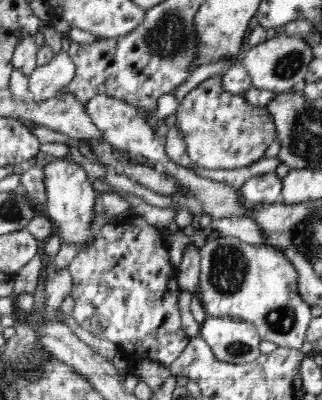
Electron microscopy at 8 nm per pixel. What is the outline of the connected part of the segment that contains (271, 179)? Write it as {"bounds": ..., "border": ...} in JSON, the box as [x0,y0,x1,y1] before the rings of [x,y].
{"bounds":[241,171,282,204],"border":[[[274,171],[249,178],[242,185],[241,192],[248,204],[282,202],[282,177]]]}

